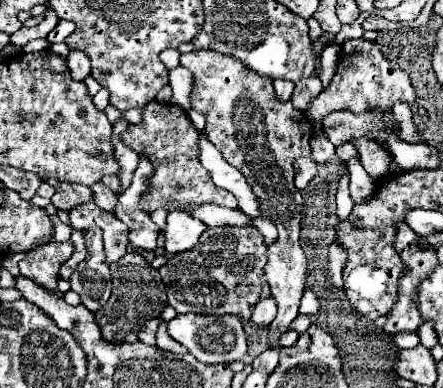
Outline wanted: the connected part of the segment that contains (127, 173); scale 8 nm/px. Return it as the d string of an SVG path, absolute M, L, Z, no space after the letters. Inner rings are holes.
M121 120L121 122L117 122L113 126L113 134L111 134L111 144L113 144L113 150L115 150L115 160L119 162L119 168L121 168L121 172L119 172L121 186L117 190L117 196L123 194L129 188L131 178L133 178L133 172L137 170L137 164L139 164L139 154L133 152L131 148L127 148L125 144L121 144L121 138L119 138L121 132L127 130L127 126L129 126L129 122Z

